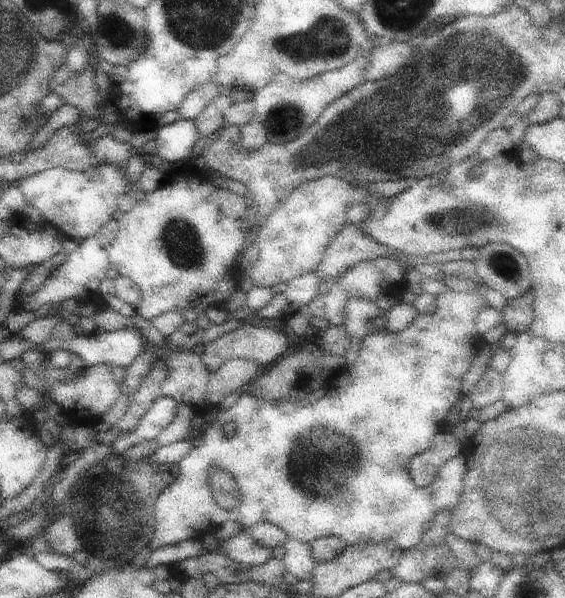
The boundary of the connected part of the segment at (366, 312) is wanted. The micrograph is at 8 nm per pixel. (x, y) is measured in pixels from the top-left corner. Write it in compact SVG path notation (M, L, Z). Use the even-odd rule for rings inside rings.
M350 299L344 307L344 327L350 333L350 349L344 355L346 359L346 367L352 365L360 353L360 345L362 339L368 335L368 319L374 319L382 315L382 309L374 303L374 301L366 301L366 299Z

